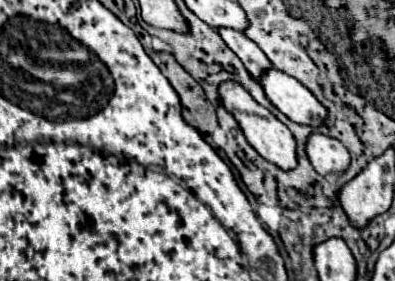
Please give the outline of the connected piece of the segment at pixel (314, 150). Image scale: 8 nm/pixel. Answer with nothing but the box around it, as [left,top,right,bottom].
[306,133,350,177]

